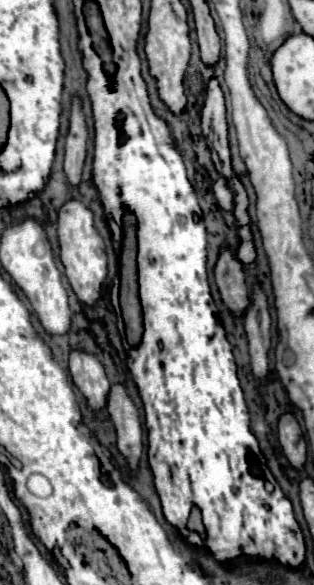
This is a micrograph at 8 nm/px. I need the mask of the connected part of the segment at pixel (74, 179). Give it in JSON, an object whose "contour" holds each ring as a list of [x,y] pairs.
{"contour":[[[76,100],[70,114],[70,132],[66,138],[66,160],[64,160],[64,172],[68,178],[70,188],[78,188],[82,182],[82,168],[86,160],[86,122],[80,110],[80,102]]]}

